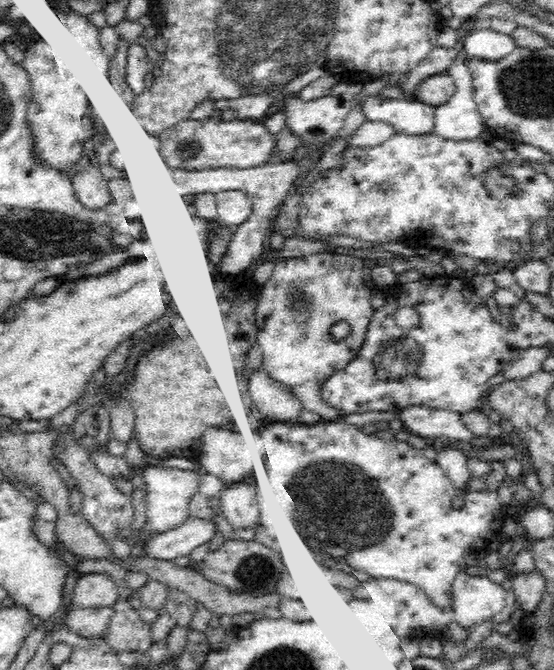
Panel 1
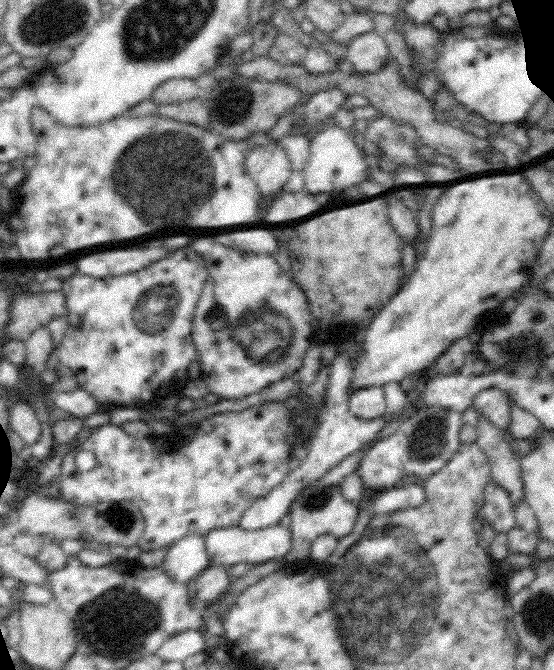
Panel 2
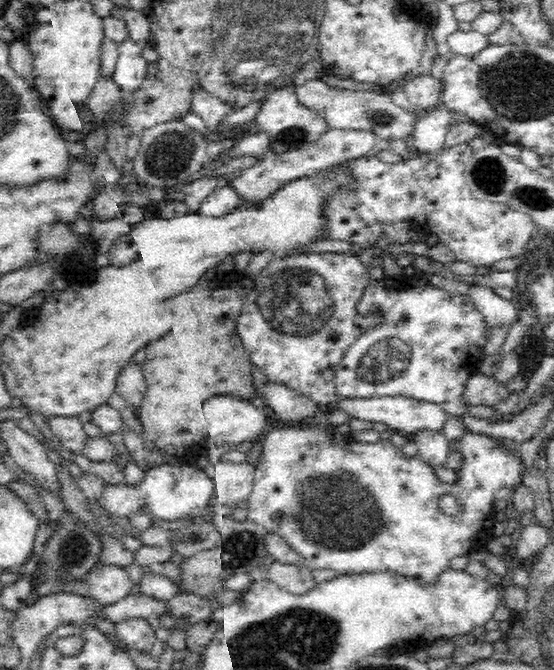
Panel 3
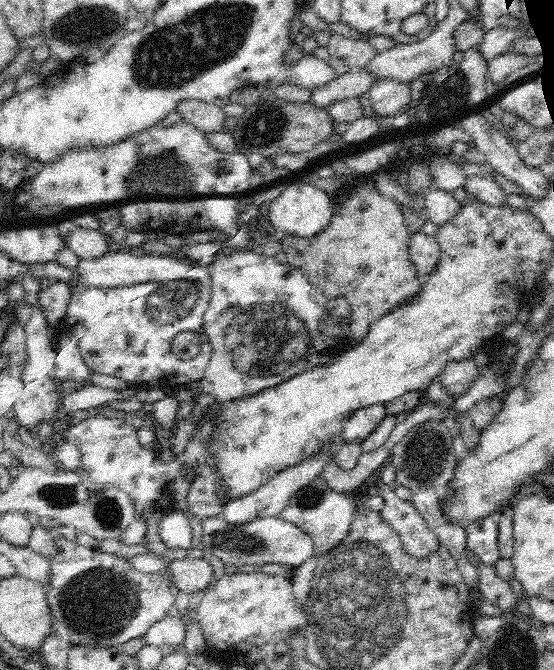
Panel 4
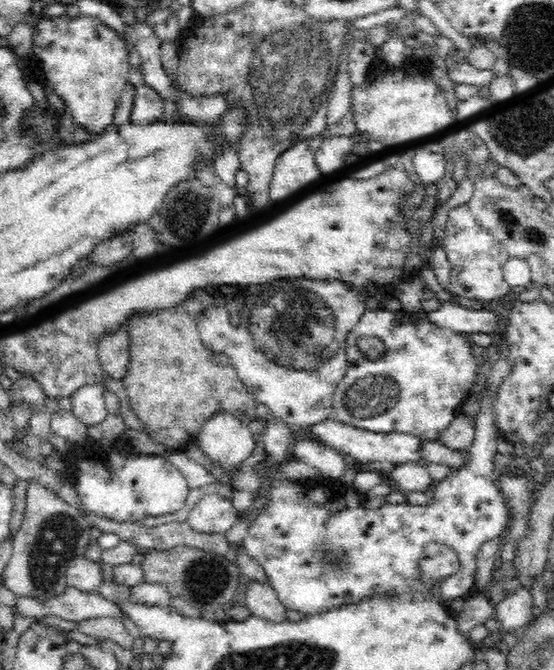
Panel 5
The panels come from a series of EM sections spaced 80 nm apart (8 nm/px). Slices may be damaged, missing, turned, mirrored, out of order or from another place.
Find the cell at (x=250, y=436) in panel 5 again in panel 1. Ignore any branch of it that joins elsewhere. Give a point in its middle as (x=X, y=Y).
(x=231, y=456)

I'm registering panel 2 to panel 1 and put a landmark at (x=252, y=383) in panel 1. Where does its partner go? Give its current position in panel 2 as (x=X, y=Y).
(x=282, y=246)

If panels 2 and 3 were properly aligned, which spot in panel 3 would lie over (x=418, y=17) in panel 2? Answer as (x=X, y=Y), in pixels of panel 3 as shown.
(x=49, y=605)

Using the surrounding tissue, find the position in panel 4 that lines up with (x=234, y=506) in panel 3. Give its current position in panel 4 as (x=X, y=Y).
(x=268, y=170)

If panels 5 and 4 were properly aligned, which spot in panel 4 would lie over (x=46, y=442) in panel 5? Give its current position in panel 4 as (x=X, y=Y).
(x=472, y=160)

